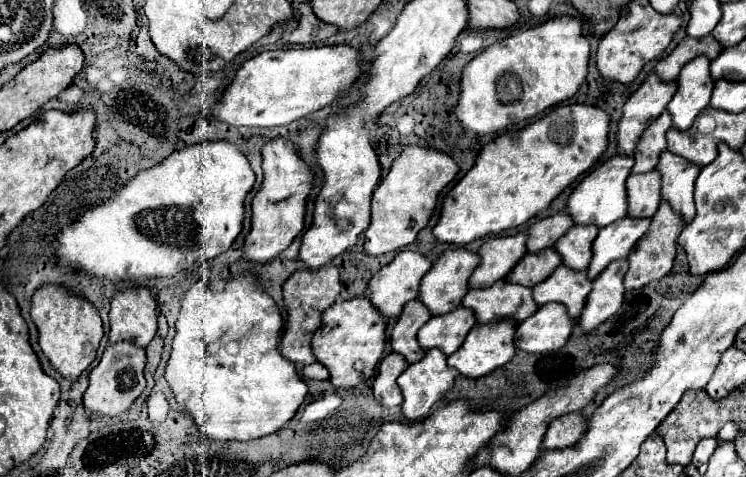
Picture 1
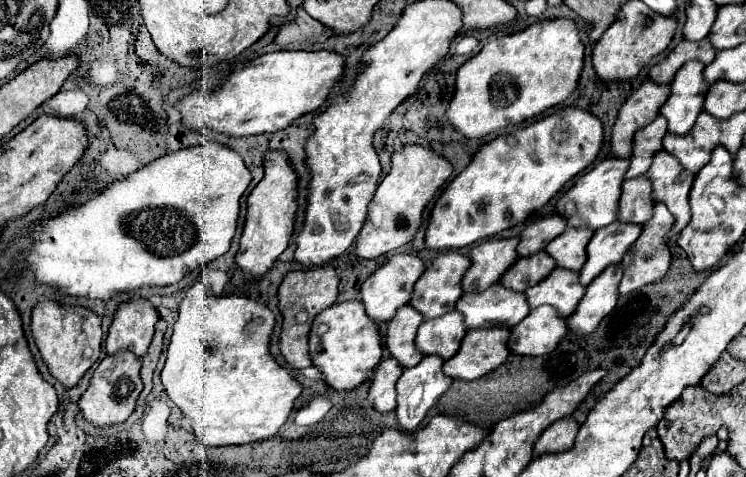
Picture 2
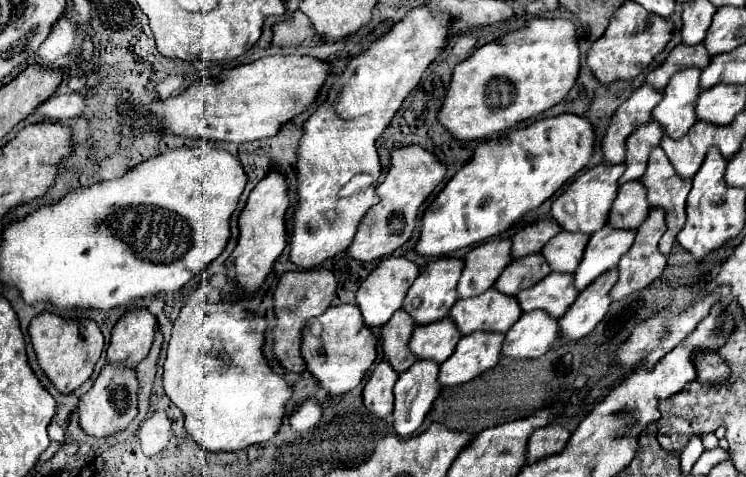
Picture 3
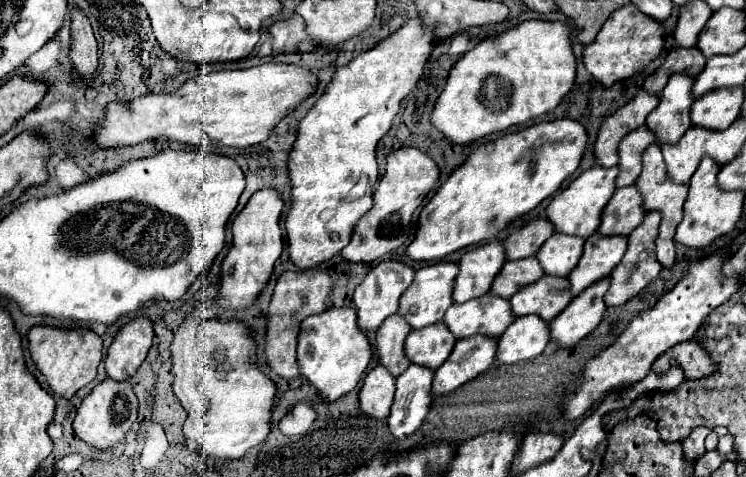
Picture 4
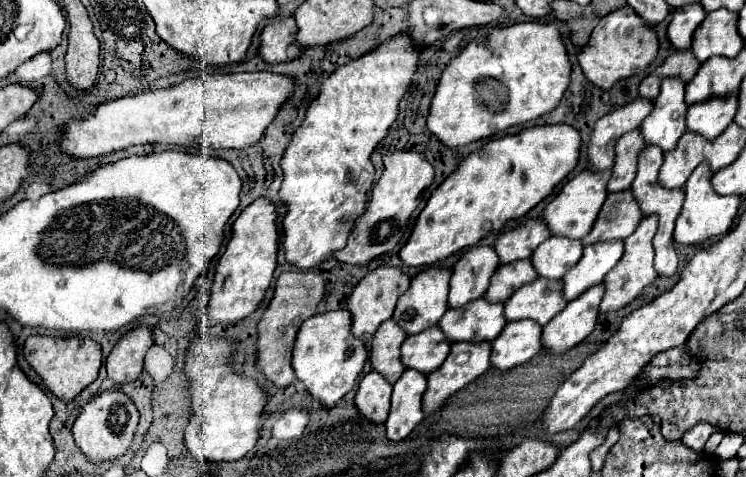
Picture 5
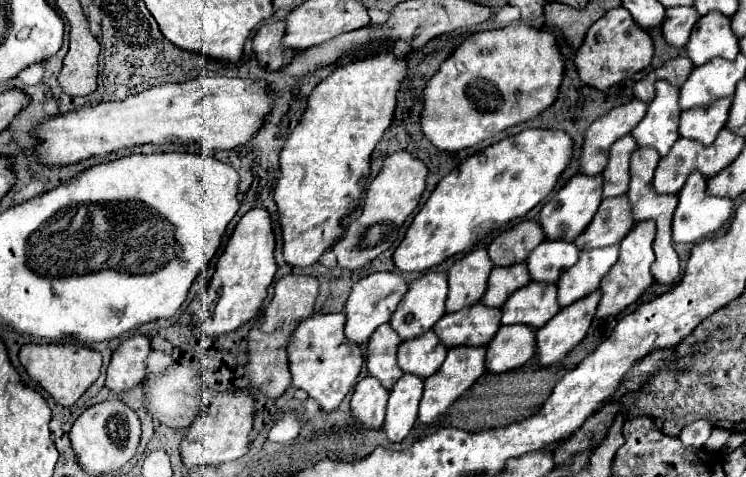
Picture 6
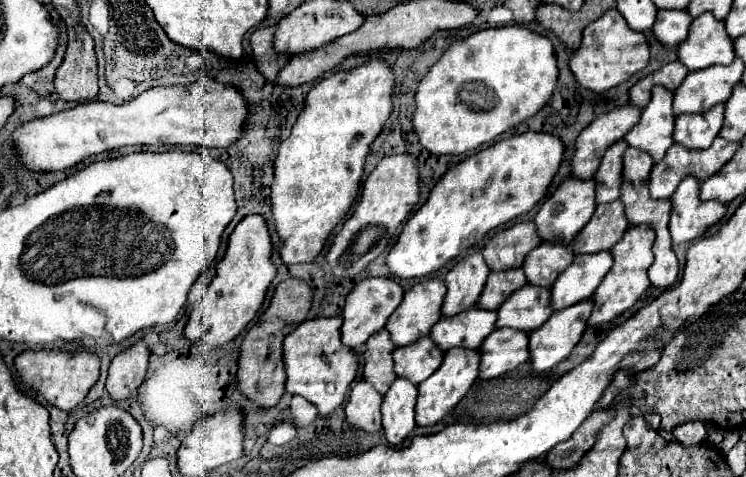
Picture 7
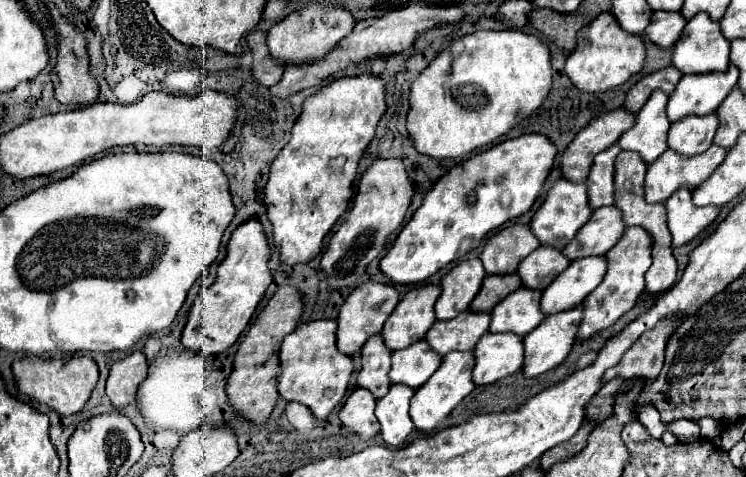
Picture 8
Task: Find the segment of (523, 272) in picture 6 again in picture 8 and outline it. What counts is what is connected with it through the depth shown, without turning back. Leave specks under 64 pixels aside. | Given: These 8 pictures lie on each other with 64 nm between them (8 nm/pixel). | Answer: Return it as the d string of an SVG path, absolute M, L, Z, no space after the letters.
M504 274L504 276L486 276L482 282L480 292L470 304L472 312L490 312L500 300L504 300L510 292L518 290L522 286L520 278L516 274Z

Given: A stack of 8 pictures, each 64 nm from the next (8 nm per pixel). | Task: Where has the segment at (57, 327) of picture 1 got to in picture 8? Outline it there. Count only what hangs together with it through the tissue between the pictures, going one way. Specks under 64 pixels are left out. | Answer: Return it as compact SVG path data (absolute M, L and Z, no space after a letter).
M90 356L70 358L70 360L66 360L66 358L62 358L62 360L24 358L24 360L18 360L12 364L12 372L14 372L14 380L16 380L20 394L24 394L40 404L48 404L60 416L70 416L70 414L80 412L98 382L98 366Z

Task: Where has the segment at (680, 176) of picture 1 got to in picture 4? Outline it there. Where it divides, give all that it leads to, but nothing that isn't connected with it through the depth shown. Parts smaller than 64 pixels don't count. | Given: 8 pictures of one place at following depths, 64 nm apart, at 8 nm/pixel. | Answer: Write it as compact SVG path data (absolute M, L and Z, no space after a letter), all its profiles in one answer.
M650 144L650 148L644 150L644 156L642 156L642 172L636 180L636 186L642 194L642 200L644 200L644 208L646 210L658 210L662 214L662 222L660 222L660 232L658 232L658 238L656 238L656 258L660 260L662 268L670 270L676 262L676 250L674 250L674 230L678 226L678 222L682 220L682 206L686 202L686 192L688 192L688 186L686 184L672 184L672 180L668 180L666 176L666 164L664 164L664 158L662 158L662 152L660 152L660 146L658 144Z

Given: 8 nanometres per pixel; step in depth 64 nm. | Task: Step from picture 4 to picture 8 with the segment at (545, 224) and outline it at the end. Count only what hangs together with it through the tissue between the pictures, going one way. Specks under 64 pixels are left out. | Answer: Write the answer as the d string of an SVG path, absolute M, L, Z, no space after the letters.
M512 224L496 232L480 254L486 274L514 274L520 260L540 246L538 238L524 224Z

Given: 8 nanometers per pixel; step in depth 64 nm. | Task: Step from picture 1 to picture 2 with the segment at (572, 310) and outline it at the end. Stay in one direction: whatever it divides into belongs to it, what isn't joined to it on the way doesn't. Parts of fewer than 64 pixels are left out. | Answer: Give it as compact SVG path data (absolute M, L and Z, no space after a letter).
M556 268L546 280L528 288L524 296L530 308L548 304L548 306L554 306L562 318L568 318L576 310L580 296L584 296L584 292L586 288L580 286L578 272Z

